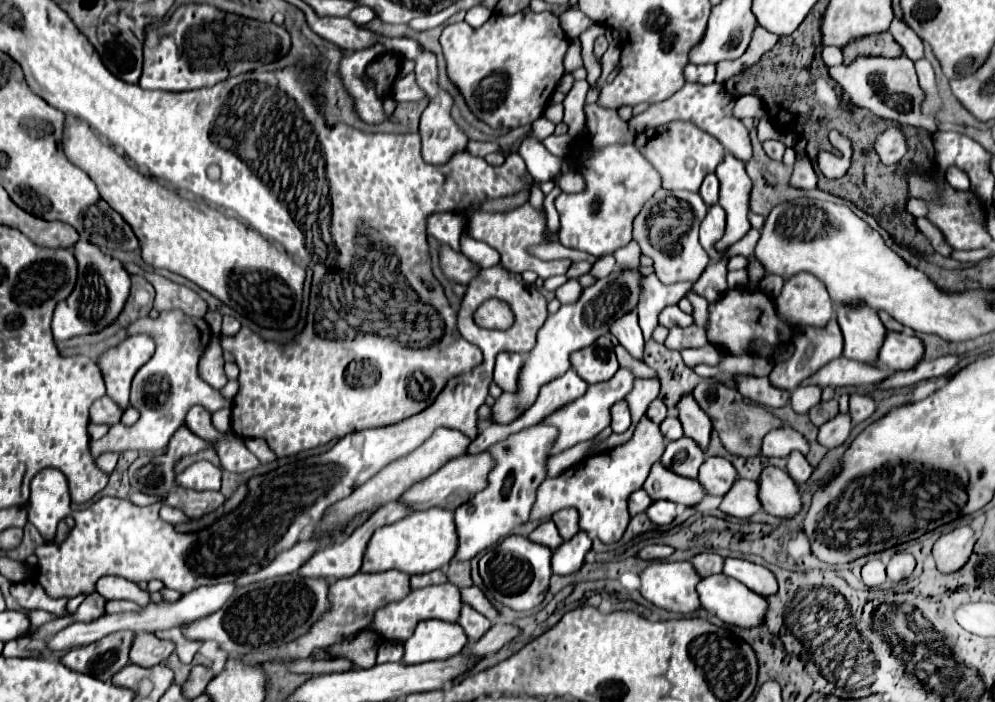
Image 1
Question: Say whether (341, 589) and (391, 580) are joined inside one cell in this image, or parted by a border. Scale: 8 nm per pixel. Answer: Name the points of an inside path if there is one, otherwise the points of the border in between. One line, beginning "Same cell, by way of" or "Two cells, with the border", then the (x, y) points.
Same cell, by way of (357, 579), (368, 588)

